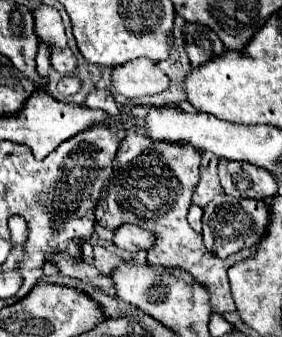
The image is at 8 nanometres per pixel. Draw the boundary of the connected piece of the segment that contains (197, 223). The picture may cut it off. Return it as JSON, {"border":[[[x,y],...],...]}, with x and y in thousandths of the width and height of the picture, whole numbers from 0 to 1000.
{"border":[[[677,608],[677,614],[670,614],[663,656],[670,656],[670,668],[677,668],[699,691],[713,691],[713,638],[720,638],[720,620],[713,620],[713,614],[699,614],[699,608]]]}

